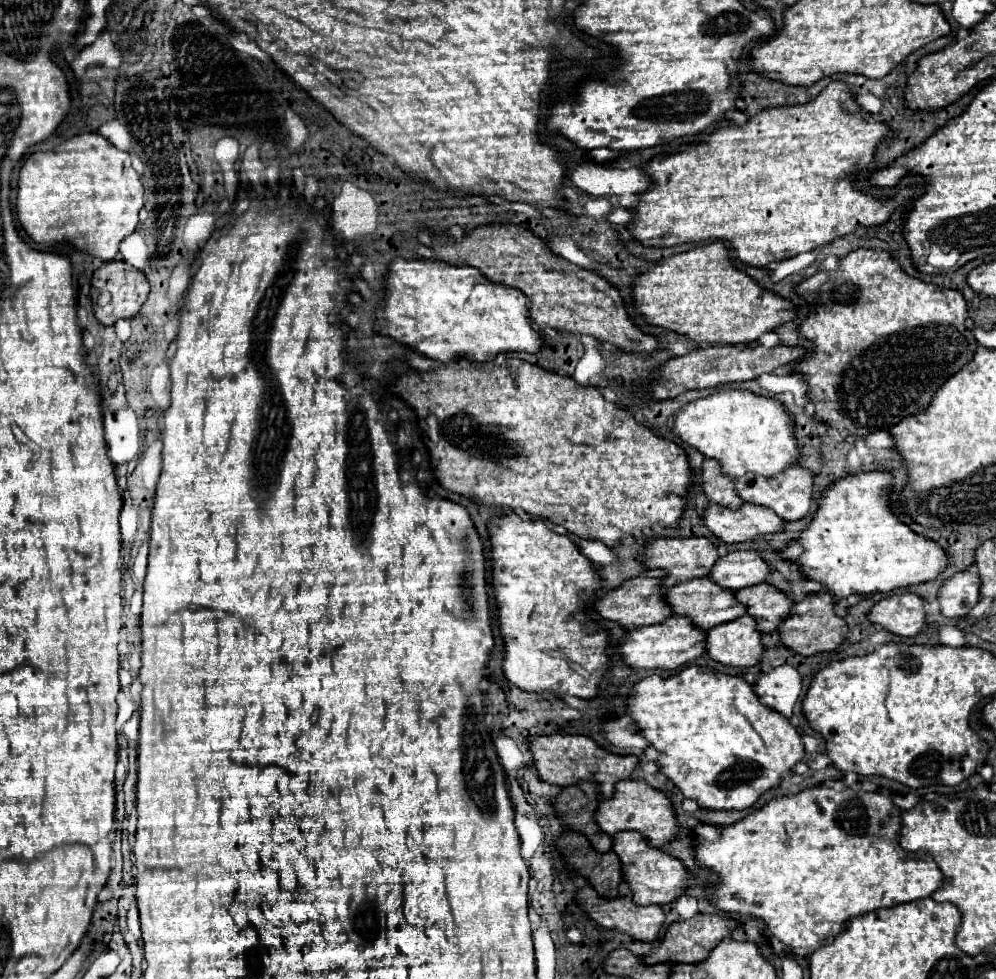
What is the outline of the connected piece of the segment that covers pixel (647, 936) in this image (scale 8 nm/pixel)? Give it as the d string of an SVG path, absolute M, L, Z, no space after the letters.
M586 884L584 888L578 890L578 902L582 904L582 908L604 928L614 928L614 930L620 930L620 932L626 932L630 934L632 938L640 940L640 942L656 942L662 926L664 926L664 920L666 920L666 914L662 910L662 906L658 904L652 904L652 906L638 906L634 904L632 900L632 892L630 892L630 886L628 884L622 884L620 886L620 896L618 898L612 898L612 900L606 900L606 898L600 898L596 894L596 890Z

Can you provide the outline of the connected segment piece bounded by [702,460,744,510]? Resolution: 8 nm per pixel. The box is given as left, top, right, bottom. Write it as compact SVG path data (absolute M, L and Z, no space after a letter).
M714 460L704 462L702 482L704 482L704 494L708 496L708 500L722 506L730 506L732 510L744 504L738 498L738 494L734 494L734 478L726 478L726 474L718 470L718 462Z

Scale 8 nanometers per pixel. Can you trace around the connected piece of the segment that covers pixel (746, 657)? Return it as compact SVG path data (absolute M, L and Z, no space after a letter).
M746 614L708 630L706 650L708 656L726 666L754 666L764 652L762 632L756 620Z

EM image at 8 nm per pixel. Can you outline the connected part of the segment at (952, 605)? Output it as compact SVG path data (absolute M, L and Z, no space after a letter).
M960 572L948 578L938 594L940 610L948 618L966 616L980 602L980 578L976 572Z

